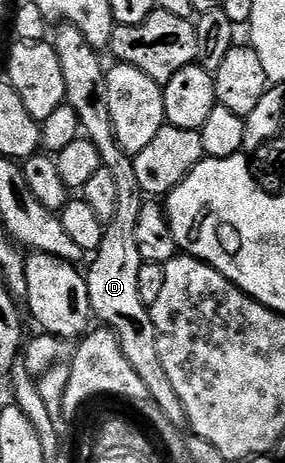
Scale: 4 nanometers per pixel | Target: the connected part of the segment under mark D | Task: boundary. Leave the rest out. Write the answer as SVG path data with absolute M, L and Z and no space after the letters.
M63 22L56 28L59 29L55 32L53 43L57 50L57 58L61 61L61 71L65 78L66 103L73 106L73 110L76 111L79 119L82 135L91 140L93 146L97 146L97 154L101 154L103 167L109 170L109 174L113 174L117 185L117 210L113 210L113 218L106 221L101 246L90 257L91 269L86 269L85 272L91 311L94 319L100 325L110 328L121 342L122 352L129 358L130 365L133 366L138 377L141 378L141 382L144 382L146 389L149 390L150 401L154 404L154 407L161 409L169 422L173 423L173 426L183 430L187 428L187 415L177 392L170 385L169 378L166 377L164 366L161 365L160 355L157 353L156 326L153 324L149 309L141 302L141 293L137 290L137 273L144 264L141 258L141 250L137 246L137 218L141 214L141 206L145 203L145 197L141 186L137 182L137 173L133 170L135 162L132 153L125 151L117 142L117 134L113 130L113 118L109 118L107 68L105 63L103 64L102 58L99 57L102 55L92 46L89 38L85 38L85 34L81 34L81 30L77 30L77 26Z

